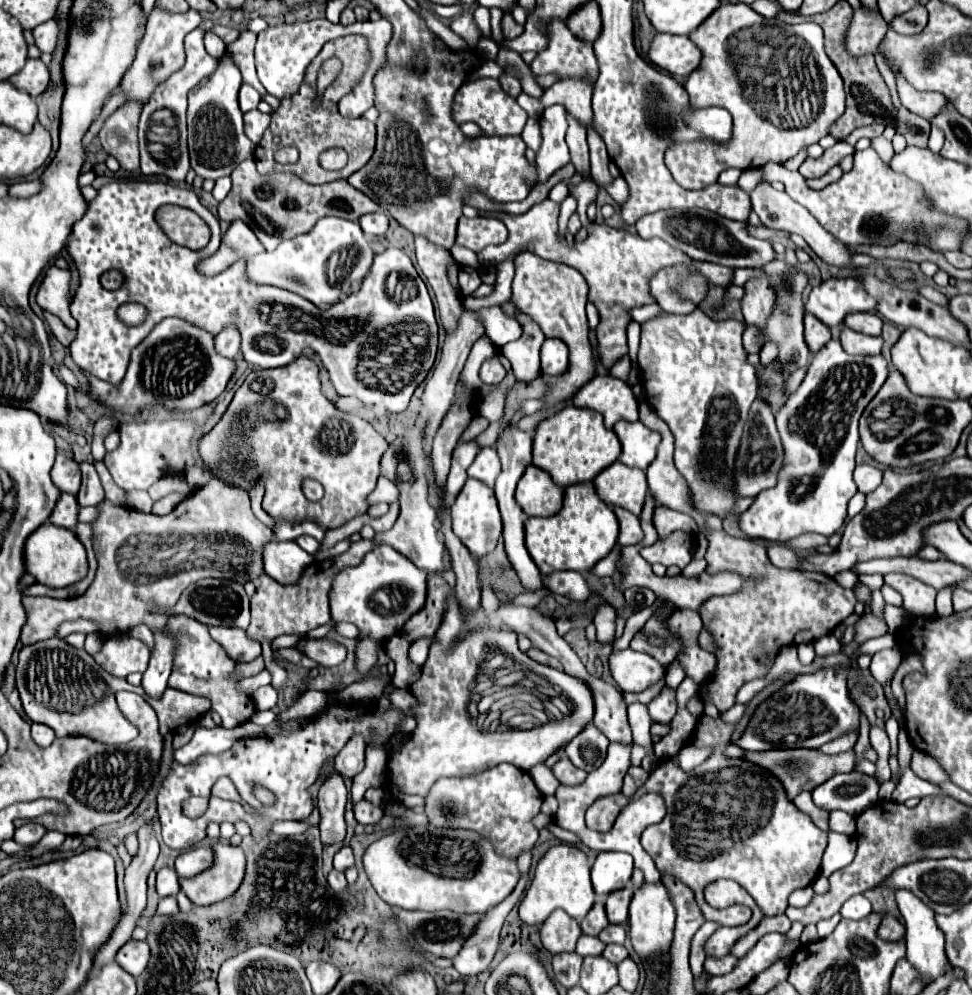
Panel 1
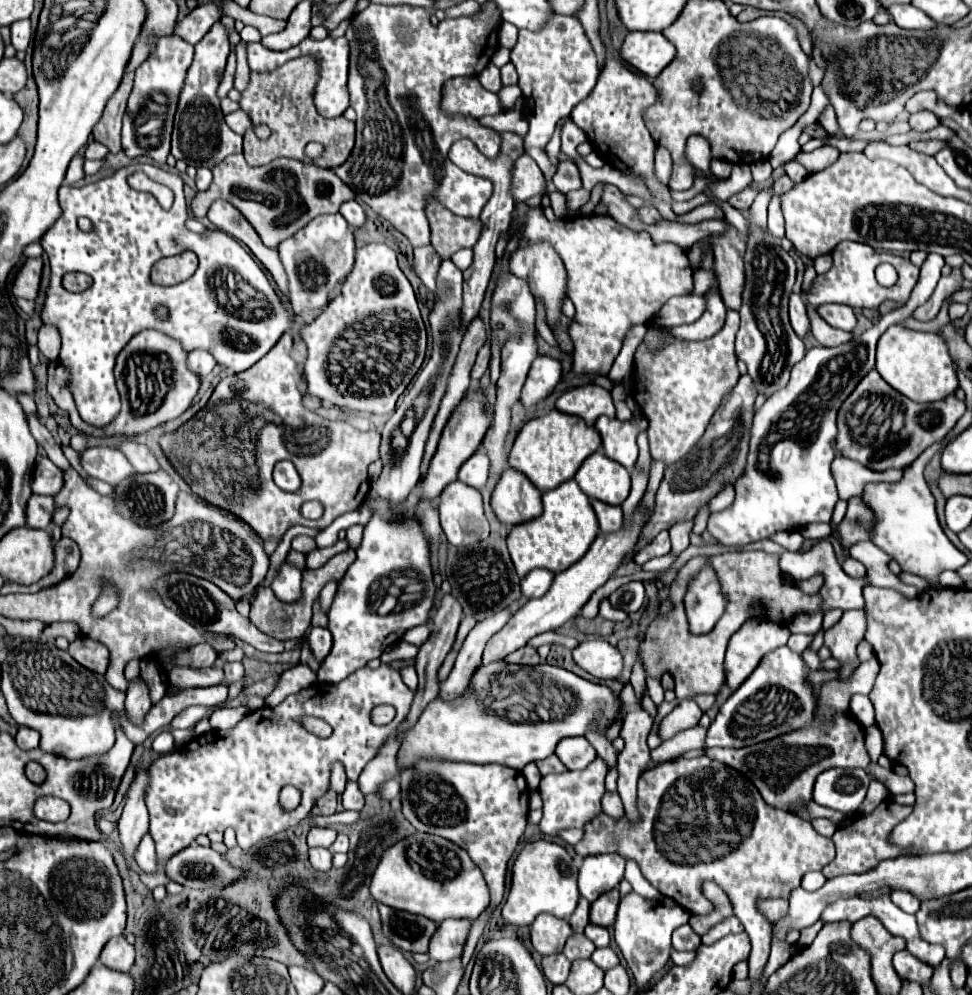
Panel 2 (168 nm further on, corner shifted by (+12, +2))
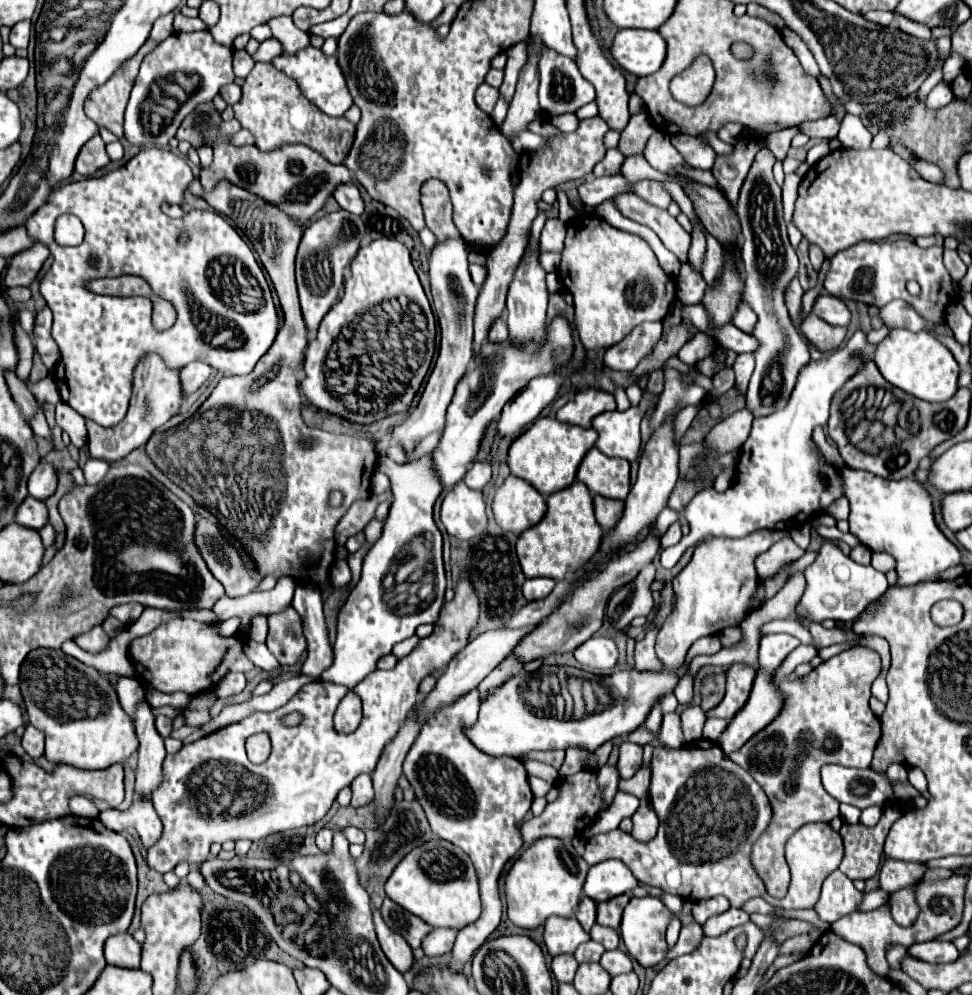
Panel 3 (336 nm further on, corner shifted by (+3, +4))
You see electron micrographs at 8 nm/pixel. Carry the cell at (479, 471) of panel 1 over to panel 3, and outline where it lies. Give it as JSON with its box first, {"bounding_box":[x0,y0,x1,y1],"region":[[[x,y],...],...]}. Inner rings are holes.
{"bounding_box":[463,462,491,490],"region":[[[475,462],[463,478],[463,482],[473,490],[483,490],[489,480],[491,480],[491,466],[487,462]]]}

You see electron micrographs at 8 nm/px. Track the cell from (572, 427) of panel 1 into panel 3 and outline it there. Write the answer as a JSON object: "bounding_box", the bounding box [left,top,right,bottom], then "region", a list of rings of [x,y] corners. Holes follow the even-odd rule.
{"bounding_box":[507,416,597,496],"region":[[[543,416],[543,418],[537,418],[527,432],[523,432],[519,438],[513,440],[507,454],[507,466],[513,476],[529,482],[533,488],[537,488],[541,496],[549,496],[575,482],[575,472],[585,452],[593,448],[595,440],[597,440],[597,434],[593,428],[571,426],[555,418]]]}

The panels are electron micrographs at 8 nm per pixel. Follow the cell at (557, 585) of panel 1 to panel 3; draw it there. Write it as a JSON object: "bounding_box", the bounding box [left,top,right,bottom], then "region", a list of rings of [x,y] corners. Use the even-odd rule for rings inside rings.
{"bounding_box":[523,578,555,602],"region":[[[531,578],[531,580],[525,580],[523,584],[523,596],[527,598],[527,602],[545,598],[551,594],[553,586],[555,586],[555,580],[551,578]]]}

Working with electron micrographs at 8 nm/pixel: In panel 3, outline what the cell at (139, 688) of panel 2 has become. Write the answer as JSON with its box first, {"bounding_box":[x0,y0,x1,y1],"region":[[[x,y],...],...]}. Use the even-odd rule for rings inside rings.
{"bounding_box":[135,702,165,798],"region":[[[141,702],[135,712],[135,732],[139,740],[139,766],[137,766],[137,782],[135,782],[135,798],[151,796],[151,792],[161,782],[161,764],[165,758],[163,738],[155,730],[155,716],[147,702]]]}

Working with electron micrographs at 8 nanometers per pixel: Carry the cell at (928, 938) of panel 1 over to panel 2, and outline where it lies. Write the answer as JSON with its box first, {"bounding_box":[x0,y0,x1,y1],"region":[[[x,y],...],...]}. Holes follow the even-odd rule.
{"bounding_box":[892,892,920,914],"region":[[[894,892],[894,894],[892,894],[892,902],[894,902],[900,910],[904,910],[904,912],[908,912],[908,914],[916,914],[918,908],[920,908],[920,902],[918,902],[912,894],[908,894],[908,892]]]}

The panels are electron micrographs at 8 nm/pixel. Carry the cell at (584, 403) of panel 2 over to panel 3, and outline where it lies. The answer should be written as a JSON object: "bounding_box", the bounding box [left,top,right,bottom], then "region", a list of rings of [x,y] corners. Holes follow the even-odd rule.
{"bounding_box":[557,390,615,428],"region":[[[583,390],[571,402],[567,402],[561,410],[557,410],[557,420],[569,422],[581,428],[591,428],[591,420],[607,410],[615,410],[615,398],[603,390]]]}

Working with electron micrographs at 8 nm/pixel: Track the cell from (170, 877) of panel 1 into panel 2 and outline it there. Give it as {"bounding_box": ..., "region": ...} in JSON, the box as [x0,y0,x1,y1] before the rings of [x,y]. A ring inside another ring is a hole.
{"bounding_box":[136,834,160,874],"region":[[[146,834],[142,838],[136,851],[136,860],[138,860],[138,866],[142,872],[146,874],[156,874],[160,872],[158,870],[158,858],[156,858],[156,850],[154,850],[154,840],[150,834]]]}

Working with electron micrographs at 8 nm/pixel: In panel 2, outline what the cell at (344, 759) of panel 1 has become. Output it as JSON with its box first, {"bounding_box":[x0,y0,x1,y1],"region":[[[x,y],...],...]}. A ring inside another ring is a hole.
{"bounding_box":[330,762,346,794],"region":[[[334,762],[332,774],[330,774],[330,784],[332,784],[332,788],[334,788],[338,794],[344,792],[344,786],[346,786],[346,772],[344,772],[342,762]]]}

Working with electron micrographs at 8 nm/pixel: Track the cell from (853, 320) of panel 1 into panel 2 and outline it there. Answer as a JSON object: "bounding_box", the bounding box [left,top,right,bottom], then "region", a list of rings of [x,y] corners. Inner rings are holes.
{"bounding_box":[818,304,858,332],"region":[[[824,304],[818,308],[818,314],[834,328],[840,328],[840,330],[846,330],[846,332],[852,332],[858,324],[856,320],[856,314],[850,306],[844,306],[844,304]]]}

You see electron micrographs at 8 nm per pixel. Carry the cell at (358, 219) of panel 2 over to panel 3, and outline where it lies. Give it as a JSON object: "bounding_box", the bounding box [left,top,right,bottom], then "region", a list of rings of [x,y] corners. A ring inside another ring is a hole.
{"bounding_box":[333,184,365,214],"region":[[[343,184],[339,188],[335,188],[333,192],[333,198],[337,200],[337,204],[347,210],[347,212],[353,212],[353,214],[363,214],[365,210],[365,204],[363,204],[363,198],[359,194],[359,188],[355,184]]]}

